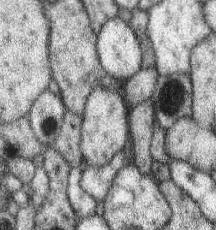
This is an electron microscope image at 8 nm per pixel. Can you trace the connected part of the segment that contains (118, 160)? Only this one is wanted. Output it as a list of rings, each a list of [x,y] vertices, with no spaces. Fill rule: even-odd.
[[[121,152],[112,161],[112,164],[100,168],[87,166],[83,180],[84,188],[100,202],[106,202],[115,187],[116,179],[123,168],[130,164],[128,152]]]

